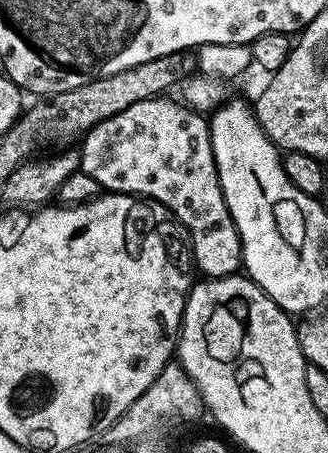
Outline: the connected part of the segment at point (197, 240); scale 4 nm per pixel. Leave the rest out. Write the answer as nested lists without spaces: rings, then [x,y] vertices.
[[[166,96],[141,99],[125,111],[113,115],[109,119],[99,121],[92,129],[88,129],[82,138],[81,169],[93,179],[97,179],[100,190],[113,193],[133,193],[140,197],[149,197],[160,201],[171,212],[187,231],[191,239],[191,252],[194,264],[204,278],[230,277],[238,274],[243,259],[243,244],[239,238],[237,227],[233,223],[233,215],[229,215],[229,207],[225,203],[225,195],[221,191],[221,183],[215,166],[215,156],[211,146],[211,126],[208,118],[197,113],[187,105],[166,101]]]

